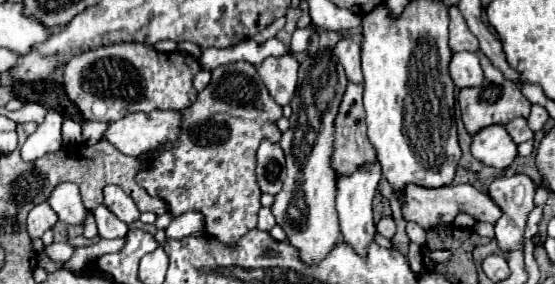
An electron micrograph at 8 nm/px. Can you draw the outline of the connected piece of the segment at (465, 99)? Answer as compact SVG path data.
M480 54L482 58L482 70L484 70L484 82L478 88L462 88L458 94L458 104L460 104L460 112L462 112L462 120L464 126L470 134L476 134L478 130L490 126L490 124L506 124L516 116L528 116L530 114L530 100L518 90L516 82L504 78L504 74L492 66L490 58Z

